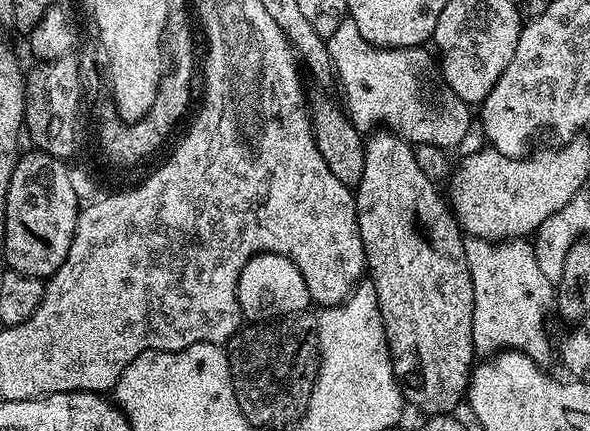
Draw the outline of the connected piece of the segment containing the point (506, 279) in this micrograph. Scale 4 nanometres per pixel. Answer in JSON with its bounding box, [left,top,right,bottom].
[464,235,556,364]

